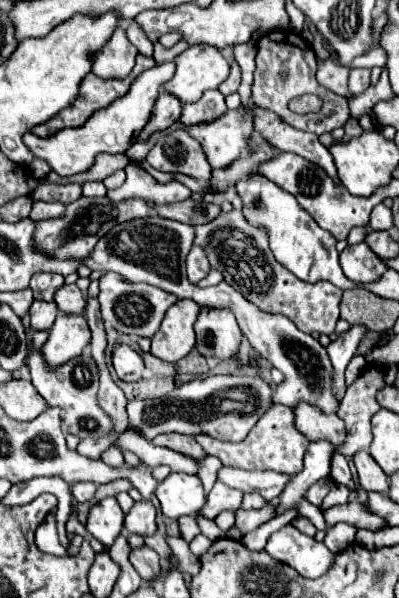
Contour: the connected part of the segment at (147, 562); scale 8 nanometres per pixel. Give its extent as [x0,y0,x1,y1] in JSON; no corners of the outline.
[130,544,160,582]

